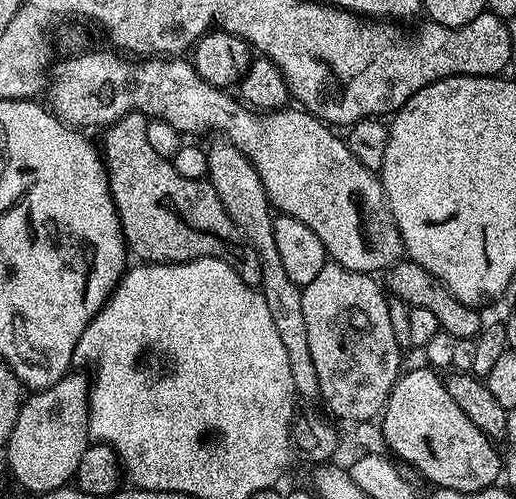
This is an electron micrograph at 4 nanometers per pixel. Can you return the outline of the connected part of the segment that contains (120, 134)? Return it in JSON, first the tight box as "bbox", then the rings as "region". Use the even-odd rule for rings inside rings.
{"bbox":[103,113,262,286],"region":[[[128,113],[103,130],[104,167],[108,170],[108,186],[112,192],[114,207],[118,211],[124,243],[129,254],[133,258],[136,257],[135,260],[140,263],[171,263],[219,257],[240,276],[242,283],[259,286],[262,267],[258,255],[247,240],[238,236],[236,224],[232,222],[230,215],[226,215],[226,207],[222,207],[222,199],[218,199],[218,191],[214,191],[212,182],[207,179],[182,179],[182,175],[174,171],[169,158],[150,151],[150,143],[146,139],[148,122],[149,118],[143,113]]]}

